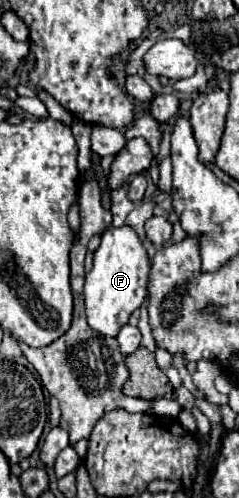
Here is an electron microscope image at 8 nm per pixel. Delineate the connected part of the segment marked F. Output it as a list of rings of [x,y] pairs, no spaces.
[[[123,225],[117,229],[107,229],[99,249],[95,251],[93,269],[87,273],[83,289],[87,323],[93,331],[105,337],[117,337],[121,327],[129,321],[131,313],[139,309],[147,297],[149,269],[149,255],[133,227]]]

